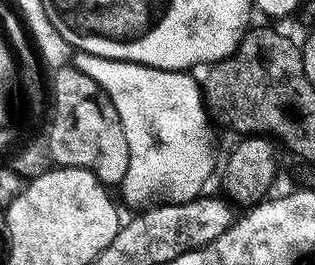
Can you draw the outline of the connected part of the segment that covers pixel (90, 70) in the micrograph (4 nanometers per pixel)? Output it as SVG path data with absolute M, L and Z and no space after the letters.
M80 51L74 52L72 68L83 71L107 96L115 107L123 123L123 135L127 135L129 166L127 175L123 175L119 192L125 196L129 205L141 205L152 202L156 193L165 189L164 197L168 202L195 201L206 192L205 184L213 173L213 151L204 137L207 106L202 86L189 71L180 69L156 69L146 65L137 65L133 61L112 61L99 55Z

